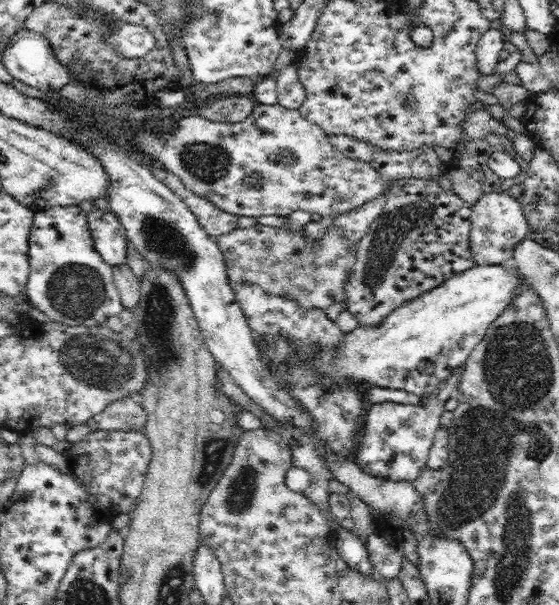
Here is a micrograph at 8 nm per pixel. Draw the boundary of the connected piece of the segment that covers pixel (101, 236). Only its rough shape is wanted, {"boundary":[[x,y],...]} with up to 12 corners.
{"boundary":[[95,207],[87,222],[107,265],[127,264],[125,228]]}

